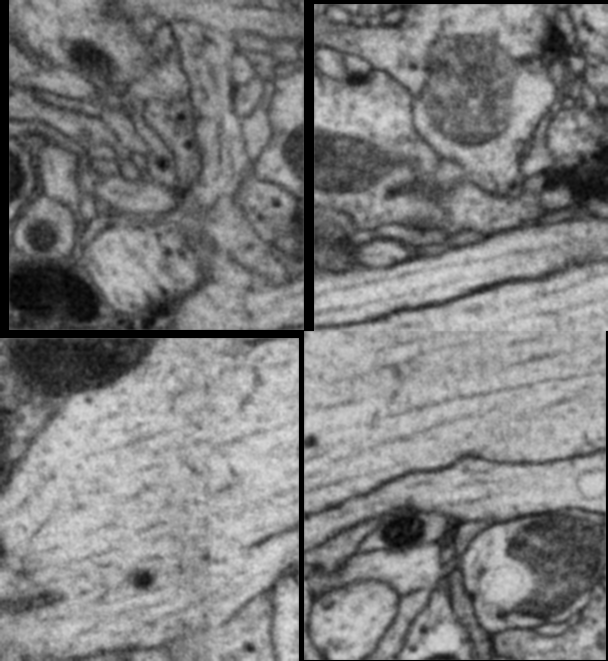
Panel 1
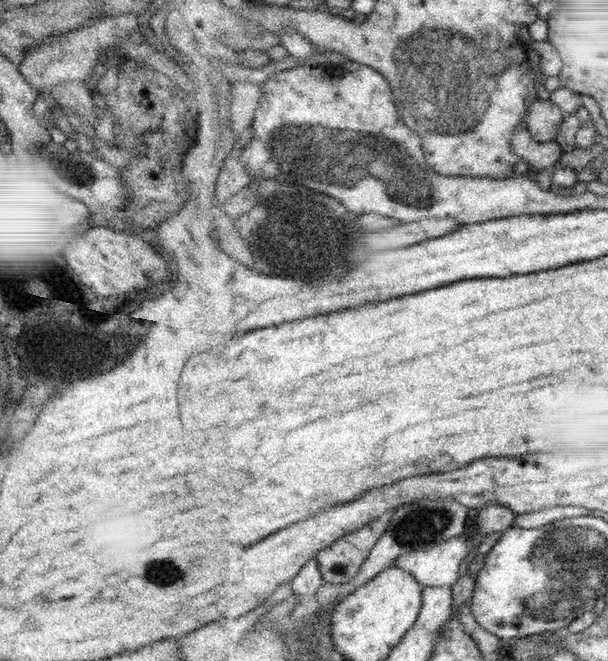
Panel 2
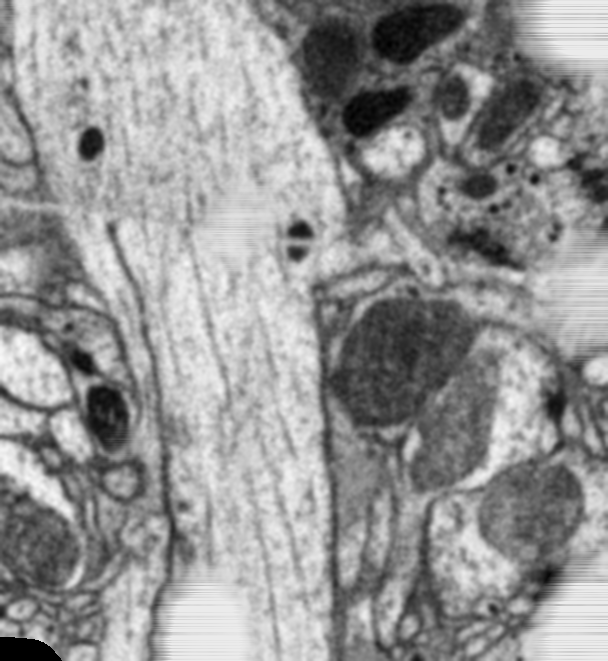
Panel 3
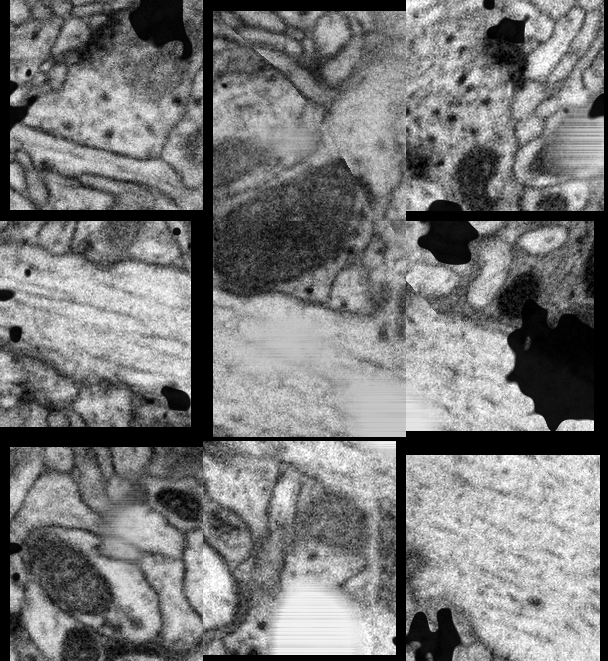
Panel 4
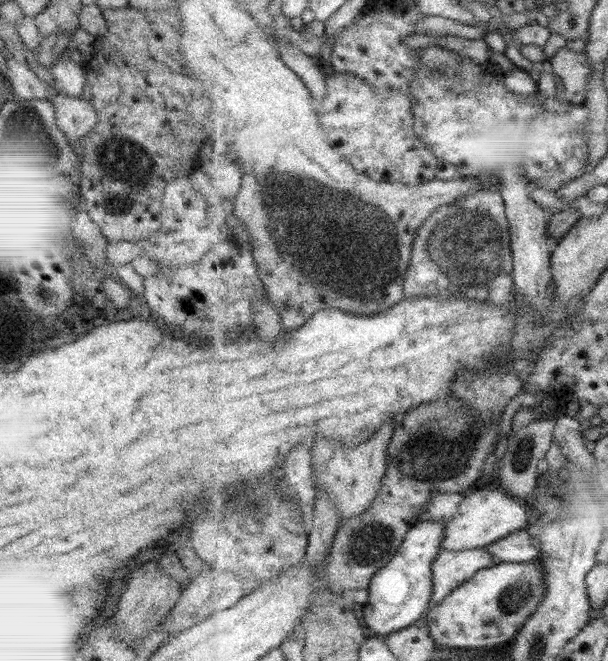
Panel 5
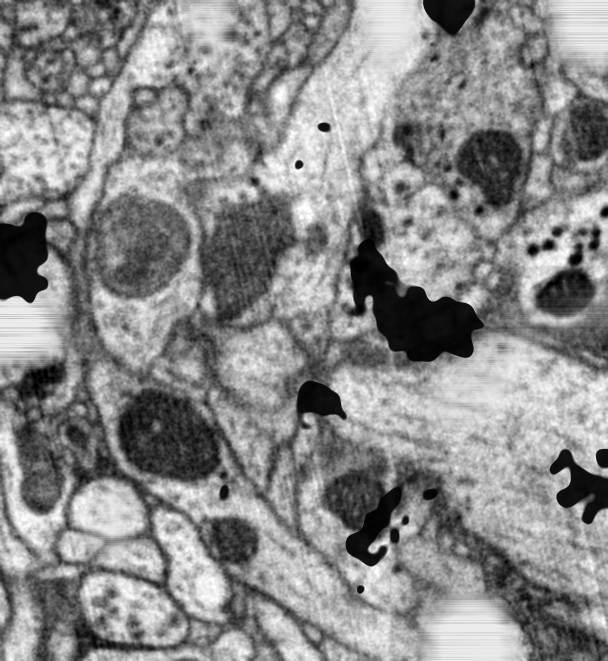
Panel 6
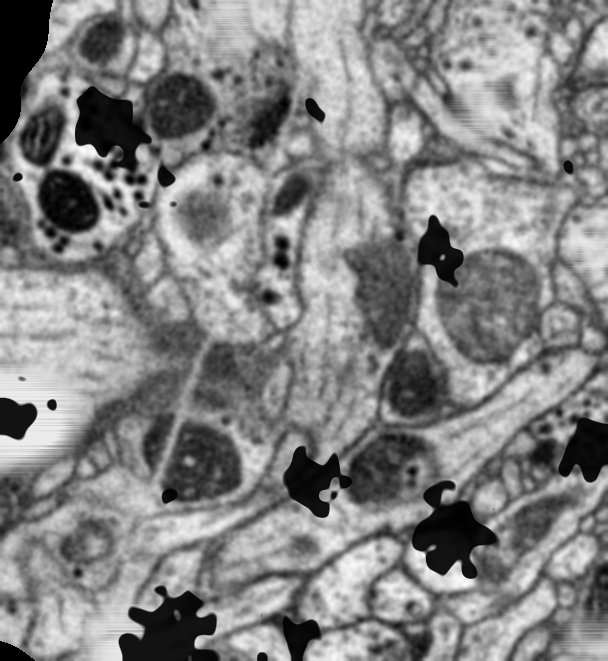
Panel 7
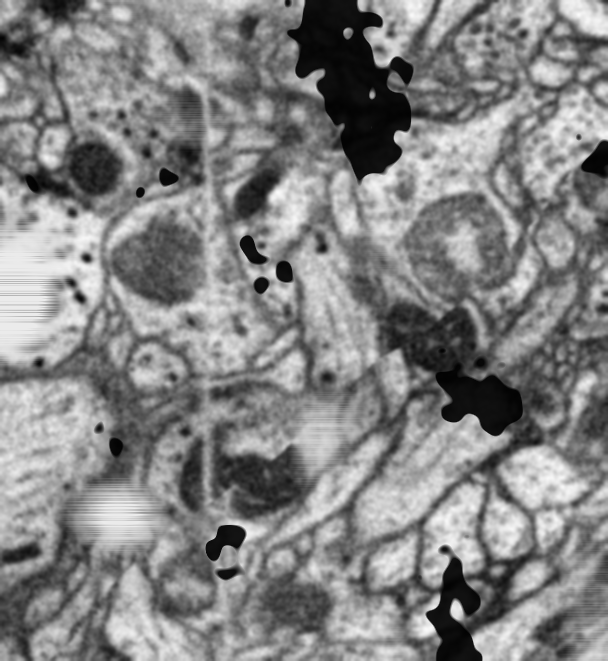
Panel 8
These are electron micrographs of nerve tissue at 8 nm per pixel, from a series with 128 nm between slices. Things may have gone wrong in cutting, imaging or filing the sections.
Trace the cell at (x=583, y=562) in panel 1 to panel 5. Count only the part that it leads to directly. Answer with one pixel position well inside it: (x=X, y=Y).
(x=489, y=611)

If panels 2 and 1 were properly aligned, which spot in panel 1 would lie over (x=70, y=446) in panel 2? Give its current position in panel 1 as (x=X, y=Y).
(x=51, y=450)

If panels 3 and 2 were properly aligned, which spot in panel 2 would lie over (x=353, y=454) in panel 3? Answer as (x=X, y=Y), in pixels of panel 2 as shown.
(x=407, y=262)

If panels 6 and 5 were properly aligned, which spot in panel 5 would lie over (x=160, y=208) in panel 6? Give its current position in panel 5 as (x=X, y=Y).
(x=447, y=208)

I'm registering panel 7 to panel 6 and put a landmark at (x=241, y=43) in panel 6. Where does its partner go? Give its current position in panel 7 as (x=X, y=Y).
(x=461, y=82)

